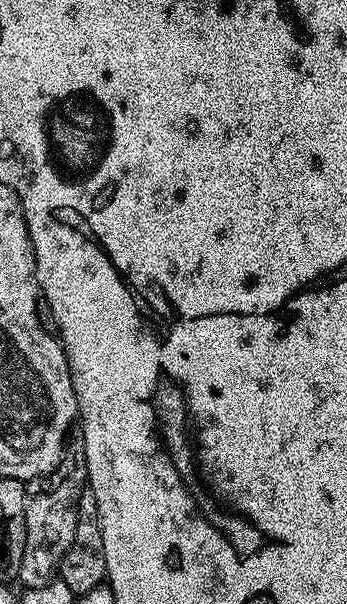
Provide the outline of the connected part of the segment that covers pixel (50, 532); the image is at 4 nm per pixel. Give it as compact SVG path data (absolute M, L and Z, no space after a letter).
M81 454L66 455L55 470L25 484L25 549L19 577L25 588L45 588L58 575L63 554L75 538L79 498L86 491L85 458Z

